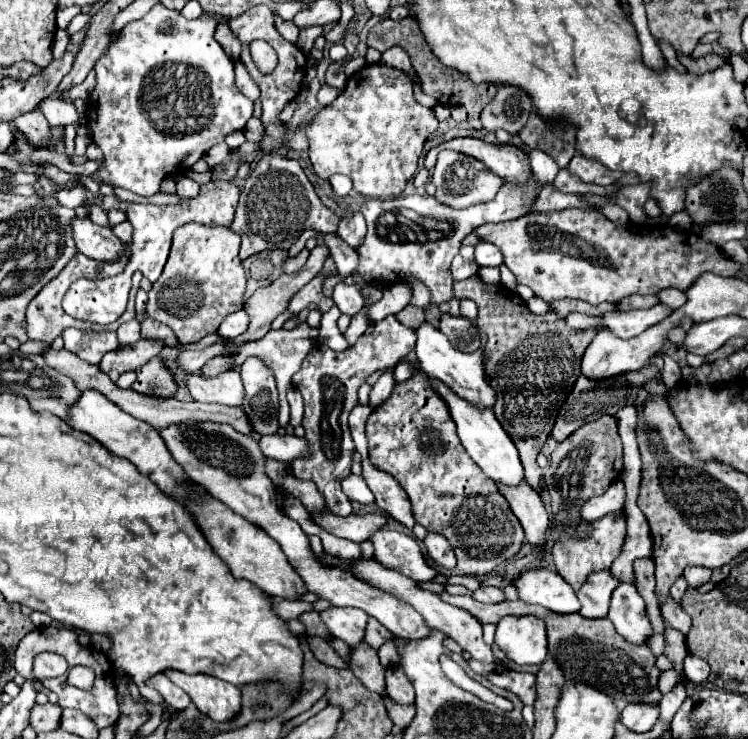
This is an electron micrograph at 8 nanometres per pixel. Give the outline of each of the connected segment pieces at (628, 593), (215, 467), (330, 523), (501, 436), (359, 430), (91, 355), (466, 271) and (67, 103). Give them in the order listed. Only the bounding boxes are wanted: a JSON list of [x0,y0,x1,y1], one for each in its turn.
[[608,583,652,645],[160,421,432,641],[312,511,386,543],[430,379,524,485],[350,405,372,459],[62,329,120,365],[452,255,478,279],[36,97,76,127]]

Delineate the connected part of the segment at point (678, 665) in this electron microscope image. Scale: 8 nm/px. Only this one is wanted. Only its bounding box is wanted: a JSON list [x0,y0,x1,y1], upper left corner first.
[666,625,688,671]

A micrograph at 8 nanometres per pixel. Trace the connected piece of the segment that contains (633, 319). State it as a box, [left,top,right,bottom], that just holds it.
[602,303,674,339]

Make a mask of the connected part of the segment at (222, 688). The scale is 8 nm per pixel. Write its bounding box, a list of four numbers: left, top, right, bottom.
[166,671,242,723]

